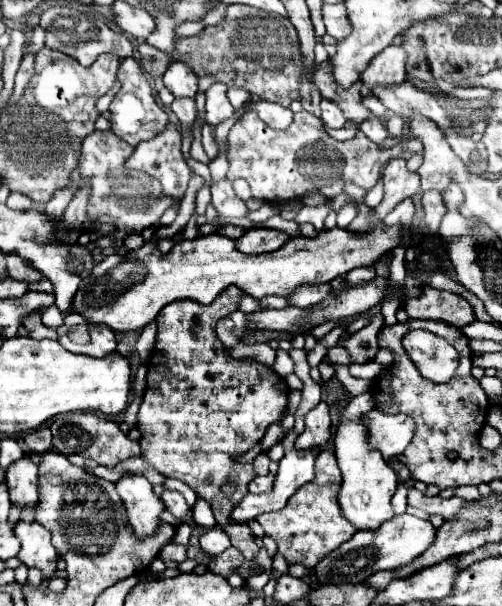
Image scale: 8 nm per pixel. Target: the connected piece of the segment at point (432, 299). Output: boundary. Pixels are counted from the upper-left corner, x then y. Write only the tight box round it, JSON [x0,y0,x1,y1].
[404,287,476,327]

